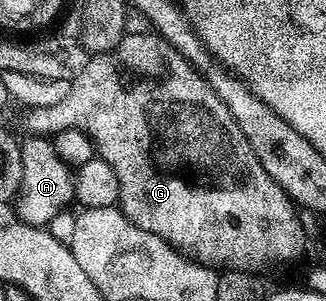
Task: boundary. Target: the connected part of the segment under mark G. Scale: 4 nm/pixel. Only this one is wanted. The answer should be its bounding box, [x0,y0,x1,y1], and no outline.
[25,31,305,273]

